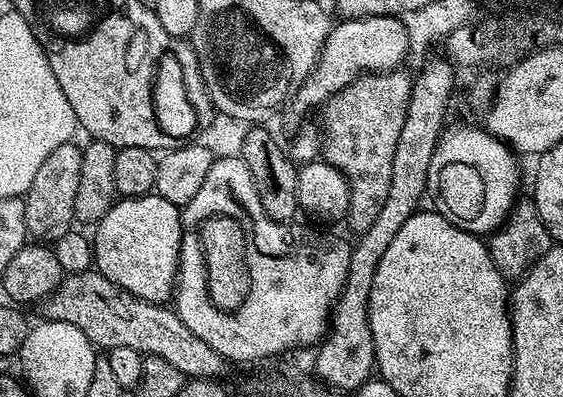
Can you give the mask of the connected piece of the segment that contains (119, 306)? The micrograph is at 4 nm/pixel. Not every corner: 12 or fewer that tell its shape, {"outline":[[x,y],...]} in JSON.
{"outline":[[95,268],[65,276],[41,319],[93,347],[162,356],[185,379],[219,379],[226,359],[175,309]]}

